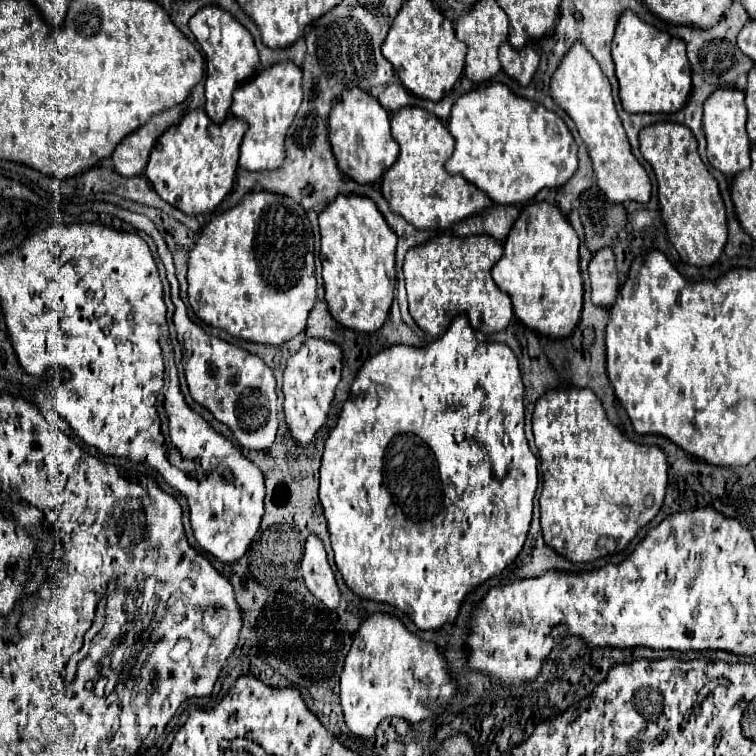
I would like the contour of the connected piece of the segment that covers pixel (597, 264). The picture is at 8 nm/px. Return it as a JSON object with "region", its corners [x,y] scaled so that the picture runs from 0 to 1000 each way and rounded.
{"region":[[[795,328],[784,336],[779,349],[779,365],[782,365],[782,394],[787,405],[808,407],[819,389],[819,368],[813,354],[813,339],[808,328]]]}

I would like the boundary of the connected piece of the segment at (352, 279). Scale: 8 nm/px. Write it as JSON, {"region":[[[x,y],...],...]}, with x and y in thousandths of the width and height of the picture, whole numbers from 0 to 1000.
{"region":[[[446,259],[425,283],[425,349],[438,418],[470,439],[499,439],[522,392],[525,310],[515,304],[496,267],[483,259]]]}

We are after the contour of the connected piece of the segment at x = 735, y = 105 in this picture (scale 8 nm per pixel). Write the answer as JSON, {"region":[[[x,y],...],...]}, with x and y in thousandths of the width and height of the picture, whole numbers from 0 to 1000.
{"region":[[[951,116],[933,132],[930,172],[935,183],[935,209],[943,222],[948,222],[962,233],[970,233],[991,222],[993,188],[985,175],[985,161],[988,161],[988,140],[985,140],[985,124],[980,119]]]}

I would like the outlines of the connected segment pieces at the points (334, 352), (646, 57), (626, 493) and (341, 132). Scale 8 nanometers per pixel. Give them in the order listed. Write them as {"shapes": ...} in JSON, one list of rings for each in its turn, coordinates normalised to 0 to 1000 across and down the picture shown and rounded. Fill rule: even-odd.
{"shapes":[[[[409,447],[401,460],[380,476],[377,497],[374,497],[374,521],[377,521],[377,553],[385,577],[398,587],[414,587],[419,571],[430,563],[443,511],[451,503],[451,460],[422,450]]],[[[829,13],[816,29],[811,63],[813,95],[819,103],[819,130],[829,148],[896,148],[914,124],[914,87],[906,71],[906,56],[851,29]]],[[[753,513],[753,516],[726,516],[721,519],[710,534],[708,534],[708,545],[705,545],[705,574],[708,574],[708,590],[713,593],[713,606],[716,606],[716,624],[718,624],[718,648],[716,648],[716,704],[721,712],[721,720],[729,722],[737,733],[742,733],[745,738],[755,741],[755,743],[779,743],[787,741],[792,735],[800,735],[806,730],[821,730],[840,709],[843,704],[856,696],[869,677],[877,669],[877,659],[882,651],[882,606],[880,598],[872,590],[848,590],[832,582],[828,575],[813,562],[806,558],[800,540],[795,537],[792,526],[779,513]],[[731,696],[739,696],[739,706],[731,704]]],[[[475,116],[454,122],[440,140],[435,153],[435,188],[451,228],[475,243],[499,241],[528,206],[528,190],[517,180],[512,146]]]]}

